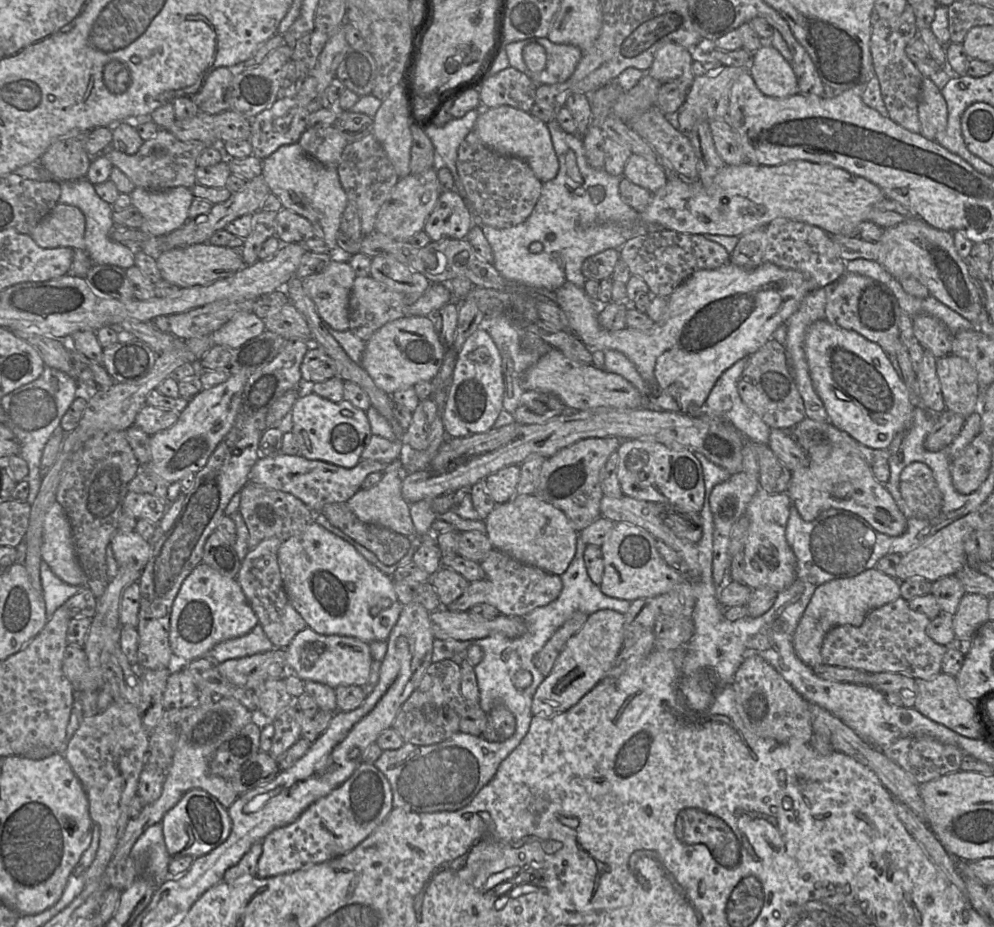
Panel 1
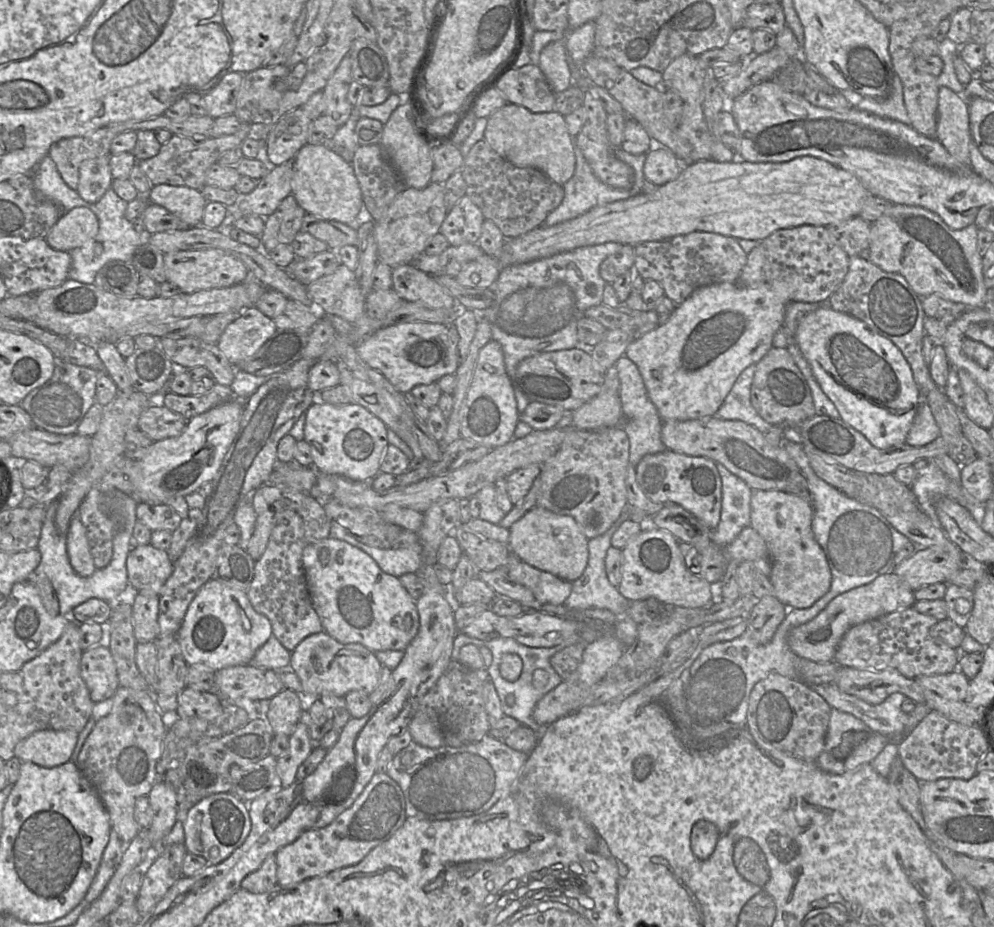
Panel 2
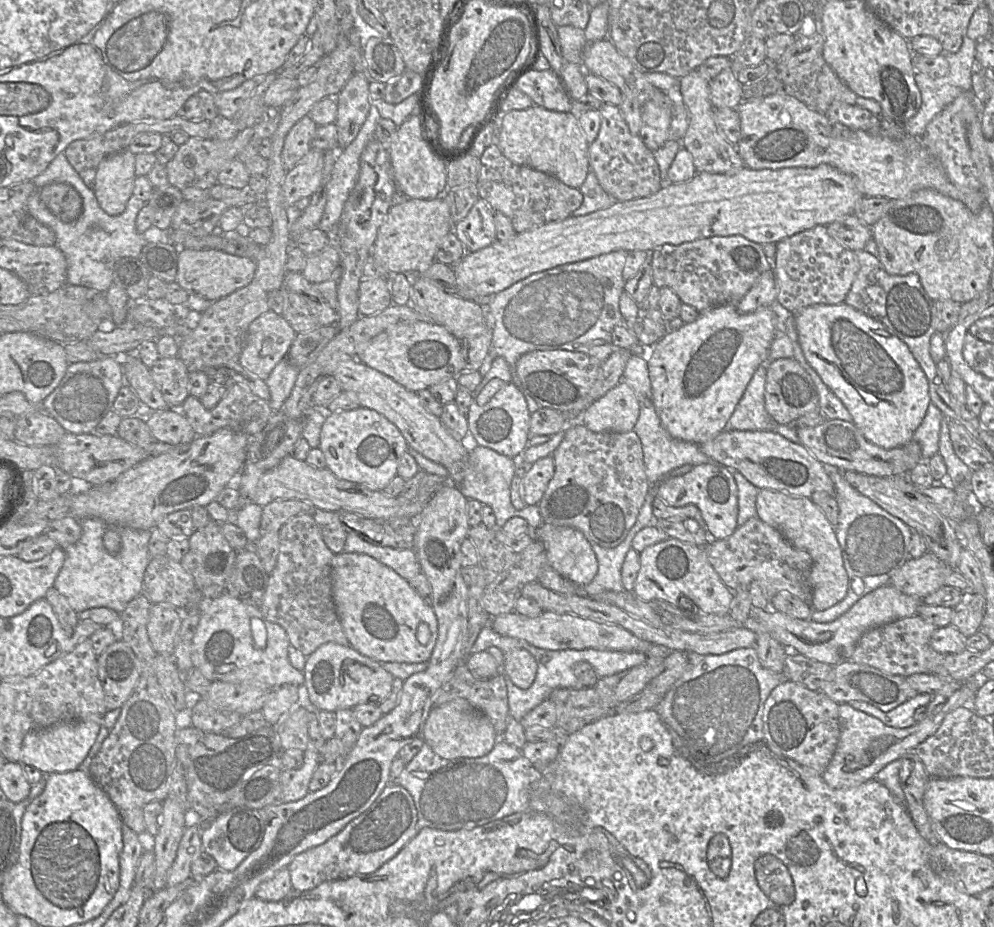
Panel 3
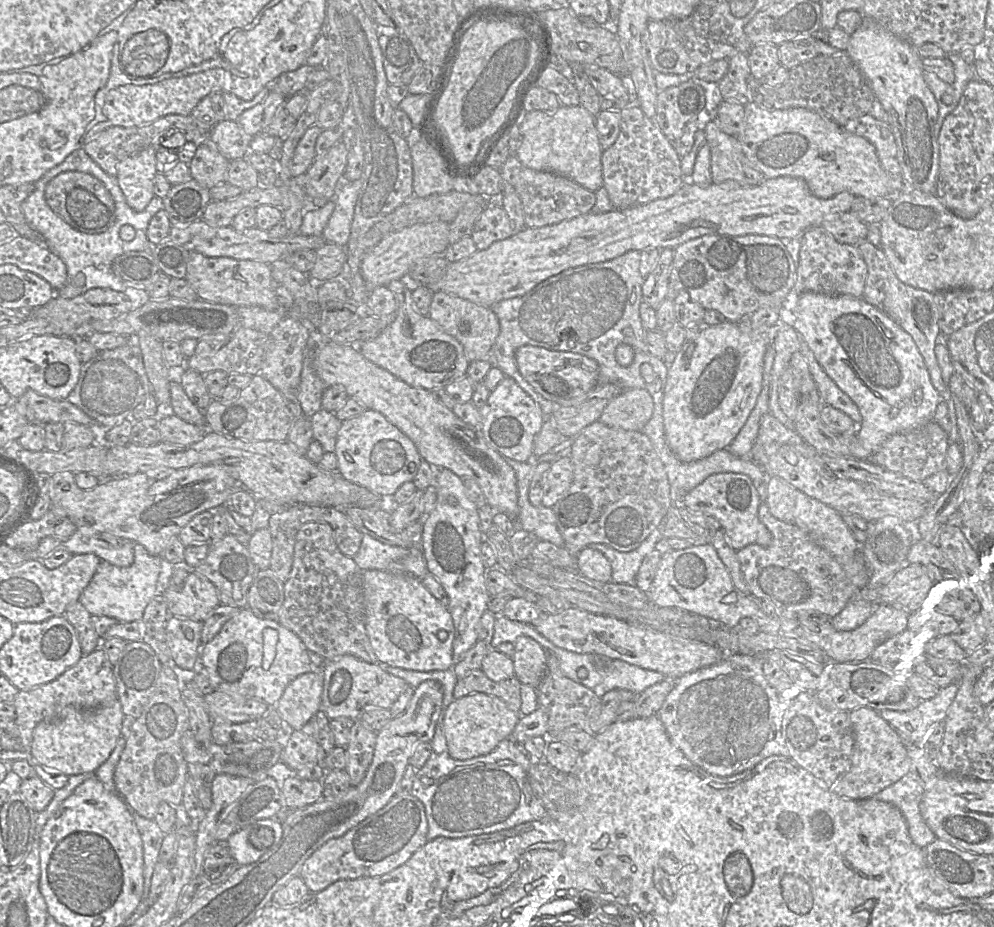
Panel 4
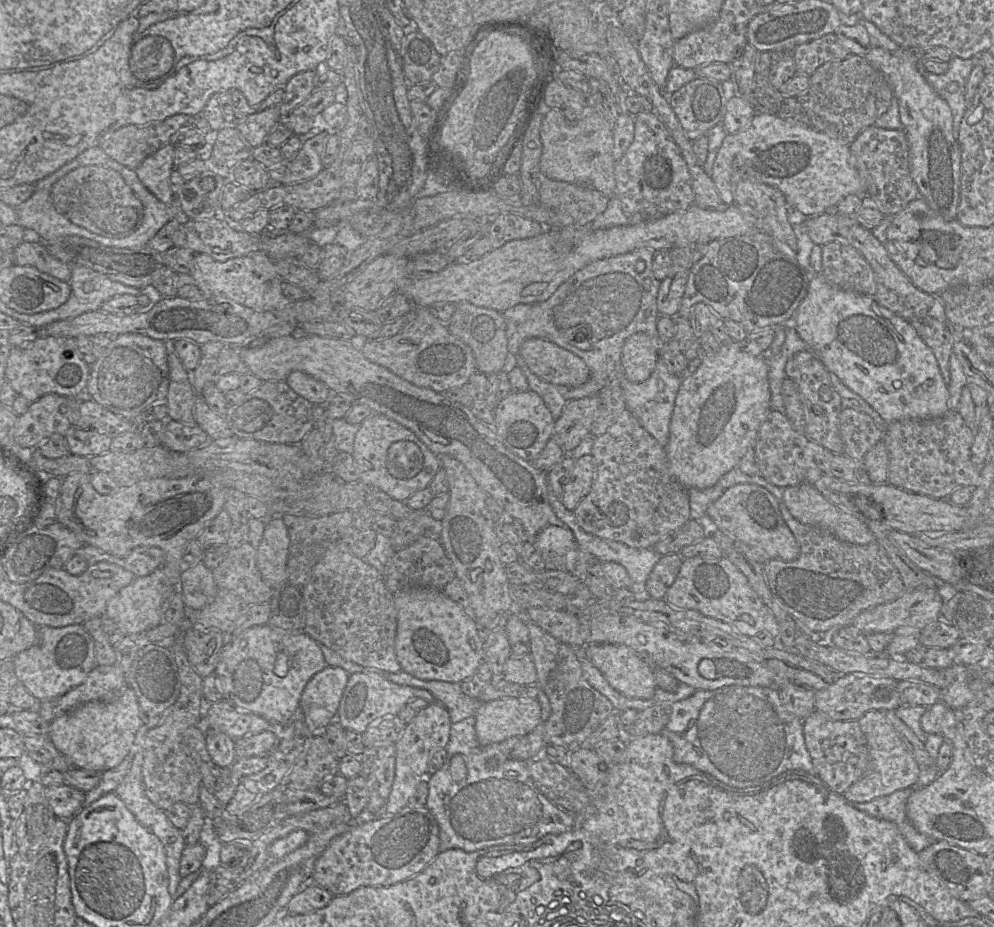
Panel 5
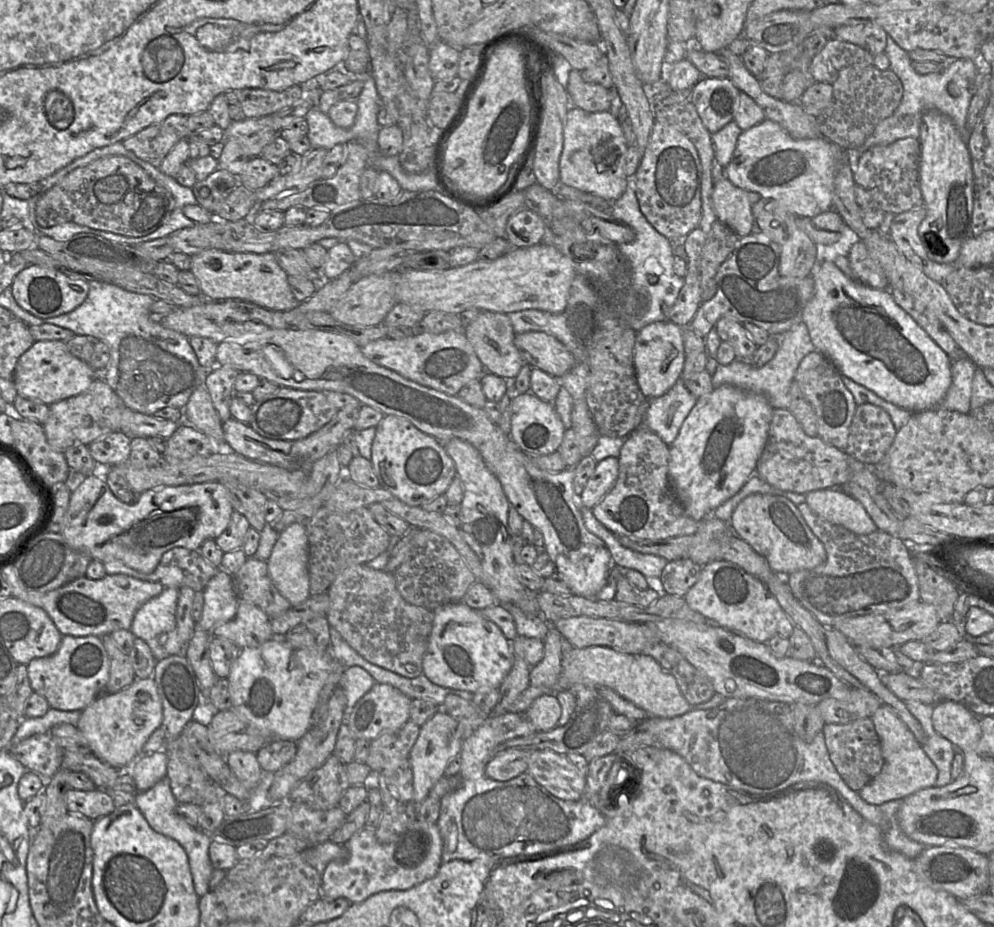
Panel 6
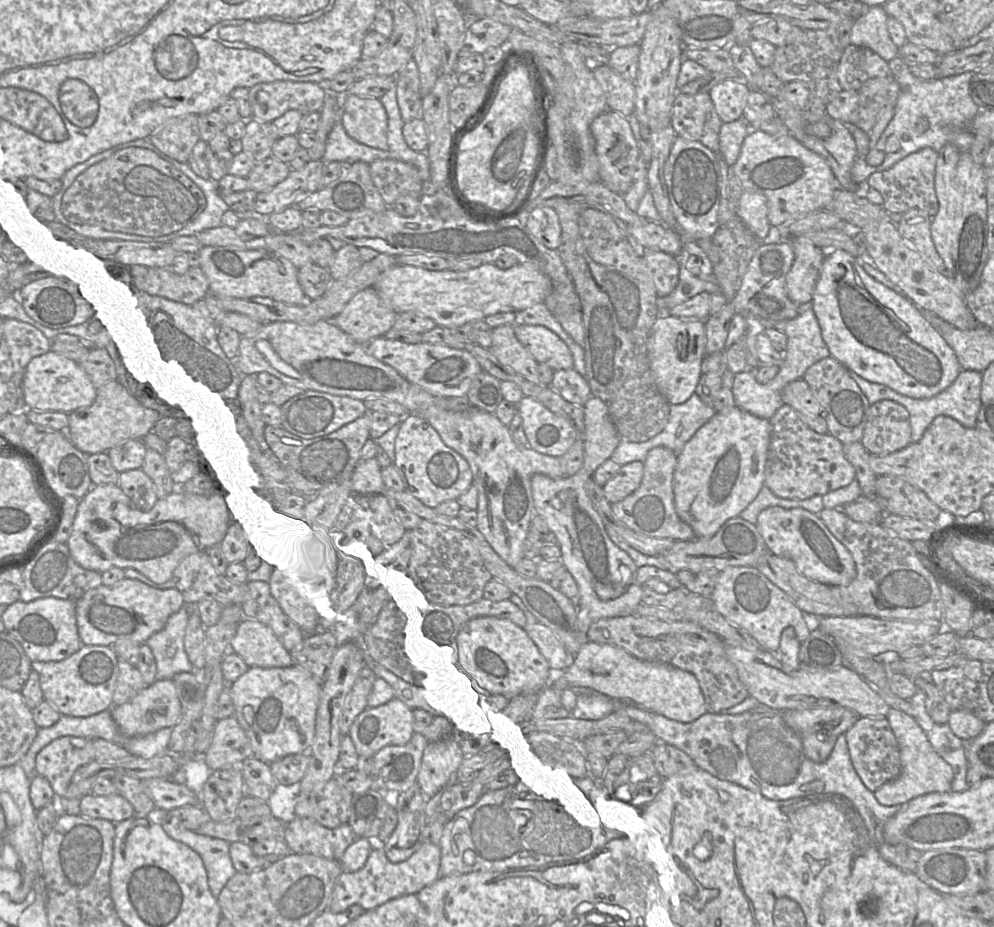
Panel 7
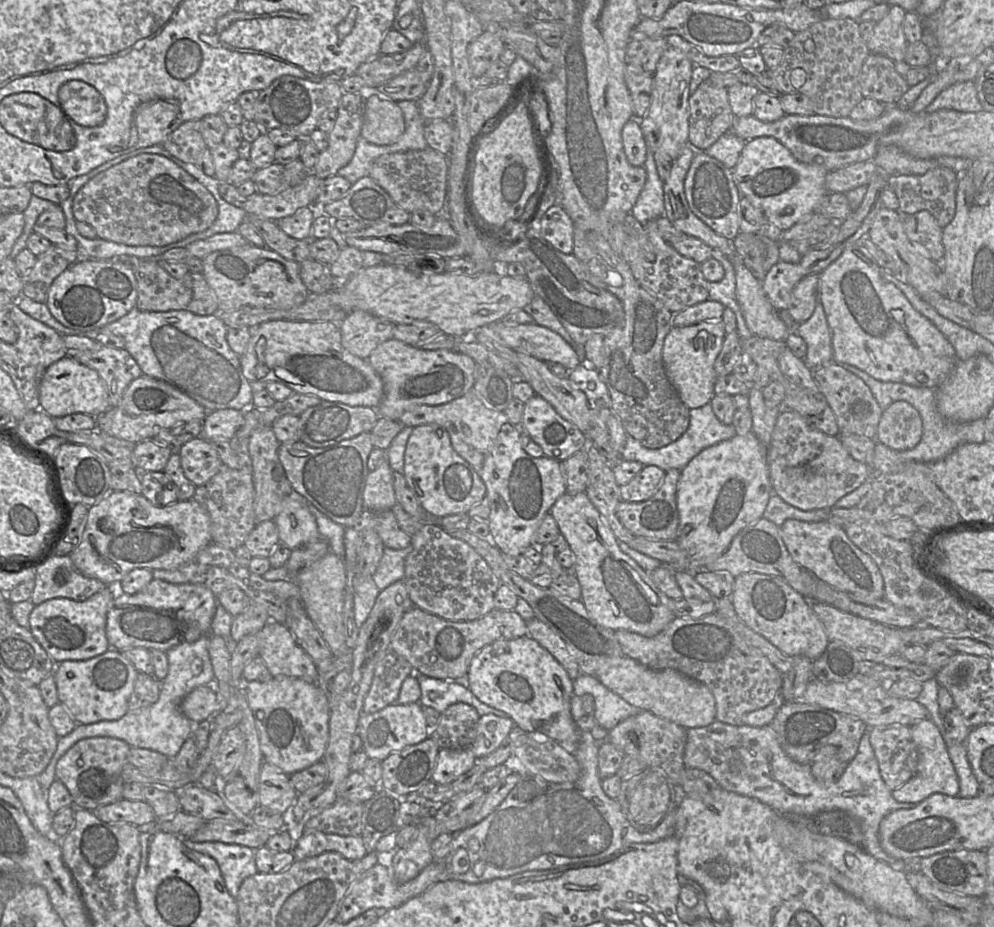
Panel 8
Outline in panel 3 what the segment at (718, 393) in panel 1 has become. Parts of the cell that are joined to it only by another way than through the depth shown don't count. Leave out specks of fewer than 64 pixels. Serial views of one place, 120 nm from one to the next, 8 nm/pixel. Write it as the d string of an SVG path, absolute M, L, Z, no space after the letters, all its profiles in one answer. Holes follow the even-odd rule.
M766 364L753 374L745 392L727 422L726 429L775 432L775 424L765 409Z

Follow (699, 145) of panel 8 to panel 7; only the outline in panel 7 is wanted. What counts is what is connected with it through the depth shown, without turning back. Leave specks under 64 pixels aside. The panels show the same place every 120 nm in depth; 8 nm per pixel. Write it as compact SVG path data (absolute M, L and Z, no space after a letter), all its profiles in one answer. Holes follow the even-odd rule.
M708 92L695 95L678 93L671 117L671 127L678 136L700 142L718 154L722 124Z

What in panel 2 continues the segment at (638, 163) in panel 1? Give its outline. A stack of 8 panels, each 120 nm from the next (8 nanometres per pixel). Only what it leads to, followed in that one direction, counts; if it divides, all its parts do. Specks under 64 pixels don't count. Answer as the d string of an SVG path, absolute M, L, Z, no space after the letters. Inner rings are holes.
M650 149L646 153L643 174L647 181L659 187L675 180L683 168L683 163L670 150Z

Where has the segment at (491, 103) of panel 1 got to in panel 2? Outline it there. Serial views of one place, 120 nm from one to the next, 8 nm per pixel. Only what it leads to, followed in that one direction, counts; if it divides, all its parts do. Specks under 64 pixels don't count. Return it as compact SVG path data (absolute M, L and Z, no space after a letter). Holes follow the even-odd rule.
M527 64L519 68L513 67L498 81L496 89L503 93L508 103L523 106L531 112L546 113L554 111L555 92L537 65Z

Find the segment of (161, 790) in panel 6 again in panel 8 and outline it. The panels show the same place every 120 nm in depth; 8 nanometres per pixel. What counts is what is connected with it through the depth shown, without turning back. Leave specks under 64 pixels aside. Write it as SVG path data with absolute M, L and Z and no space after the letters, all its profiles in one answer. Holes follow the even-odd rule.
M190 837L182 838L188 848L215 859L225 886L234 897L237 896L242 882L247 877L258 873L253 848L216 841L195 842Z

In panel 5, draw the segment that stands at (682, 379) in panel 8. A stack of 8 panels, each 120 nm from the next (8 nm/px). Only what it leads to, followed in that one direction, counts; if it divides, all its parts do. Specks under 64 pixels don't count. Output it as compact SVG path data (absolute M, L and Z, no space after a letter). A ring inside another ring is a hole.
M638 332L630 336L621 353L621 364L632 382L643 382L652 374L660 357L660 347L648 334Z

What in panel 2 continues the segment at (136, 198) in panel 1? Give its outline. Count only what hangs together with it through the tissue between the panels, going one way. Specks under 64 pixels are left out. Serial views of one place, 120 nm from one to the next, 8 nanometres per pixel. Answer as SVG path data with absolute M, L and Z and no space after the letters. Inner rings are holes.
M156 185L147 193L149 204L161 206L176 215L189 228L202 225L207 200L197 189L185 186Z

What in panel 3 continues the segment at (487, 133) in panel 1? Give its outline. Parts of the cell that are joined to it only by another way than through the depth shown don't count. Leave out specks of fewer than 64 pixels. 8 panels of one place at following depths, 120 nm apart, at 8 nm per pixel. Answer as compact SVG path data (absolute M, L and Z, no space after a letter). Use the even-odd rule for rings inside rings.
M537 105L505 112L498 119L496 145L514 164L553 175L572 188L579 189L591 170L589 143L576 112L557 112Z

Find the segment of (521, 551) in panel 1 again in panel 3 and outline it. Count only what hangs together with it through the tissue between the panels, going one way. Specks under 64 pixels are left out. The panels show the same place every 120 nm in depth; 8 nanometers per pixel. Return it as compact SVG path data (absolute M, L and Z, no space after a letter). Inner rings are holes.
M546 522L532 530L534 539L544 545L550 569L577 585L584 586L594 579L598 572L597 557L592 544L582 532L571 527L555 526Z

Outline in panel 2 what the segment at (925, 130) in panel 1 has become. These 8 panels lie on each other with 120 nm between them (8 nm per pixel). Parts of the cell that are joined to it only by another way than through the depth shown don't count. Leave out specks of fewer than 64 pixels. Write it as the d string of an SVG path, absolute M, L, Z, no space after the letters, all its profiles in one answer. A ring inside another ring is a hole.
M947 87L938 92L936 139L952 156L970 166L969 102Z

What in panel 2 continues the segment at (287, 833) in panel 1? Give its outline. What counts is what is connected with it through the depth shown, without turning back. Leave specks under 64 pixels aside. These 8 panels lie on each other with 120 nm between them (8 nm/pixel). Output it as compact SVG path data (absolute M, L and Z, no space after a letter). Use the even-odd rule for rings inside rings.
M377 771L352 806L339 814L333 822L323 828L304 831L294 842L280 848L275 853L277 884L282 887L291 886L310 878L358 864L373 848L391 838L404 824L407 817L402 789L388 775Z

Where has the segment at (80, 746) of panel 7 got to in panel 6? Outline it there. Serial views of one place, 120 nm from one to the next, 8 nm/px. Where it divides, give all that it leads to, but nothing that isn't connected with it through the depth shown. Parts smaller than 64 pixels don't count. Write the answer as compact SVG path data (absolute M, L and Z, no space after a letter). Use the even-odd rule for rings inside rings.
M49 733L12 743L6 753L45 780L61 769L63 751Z

